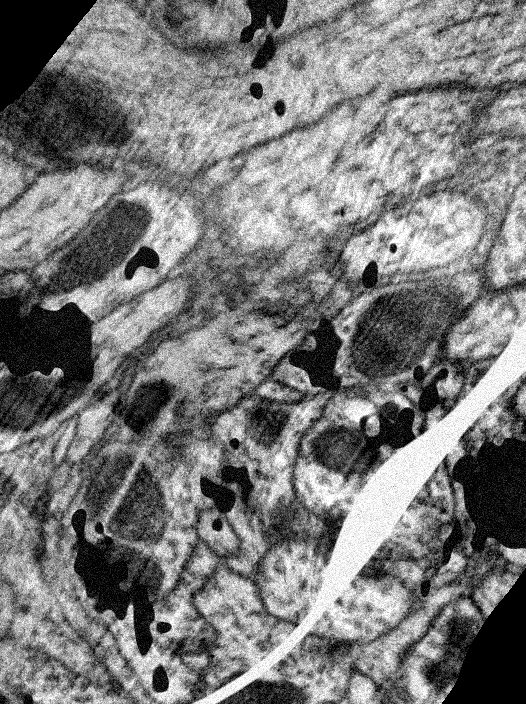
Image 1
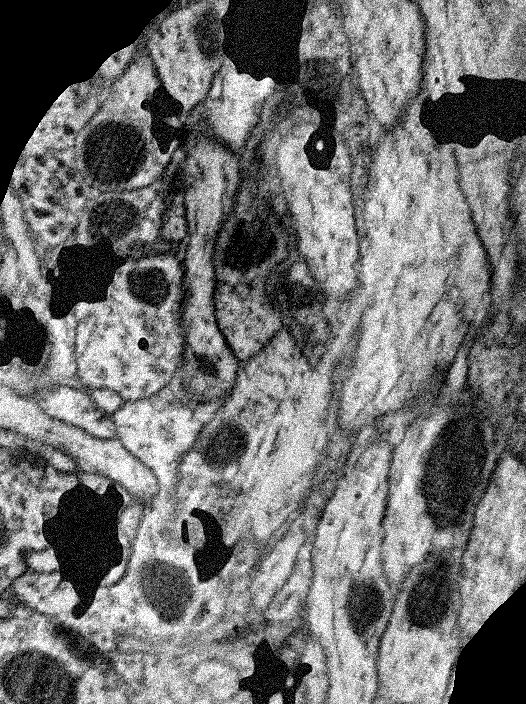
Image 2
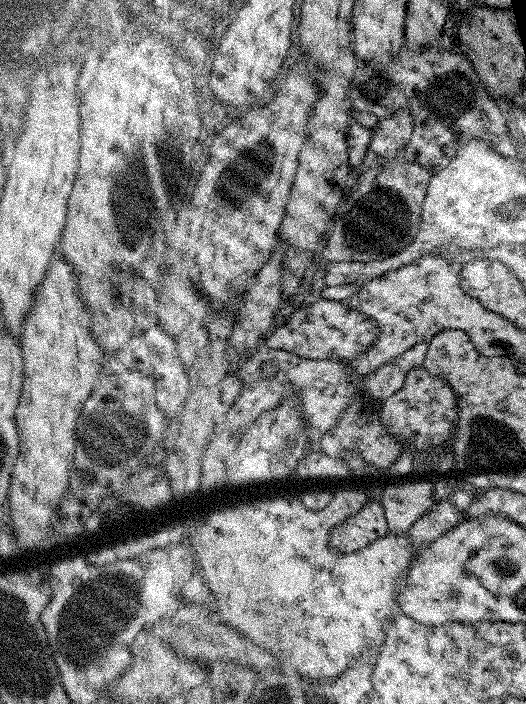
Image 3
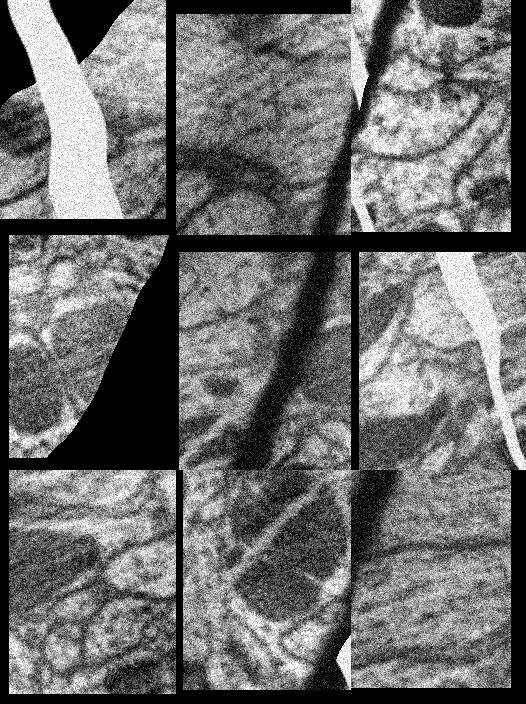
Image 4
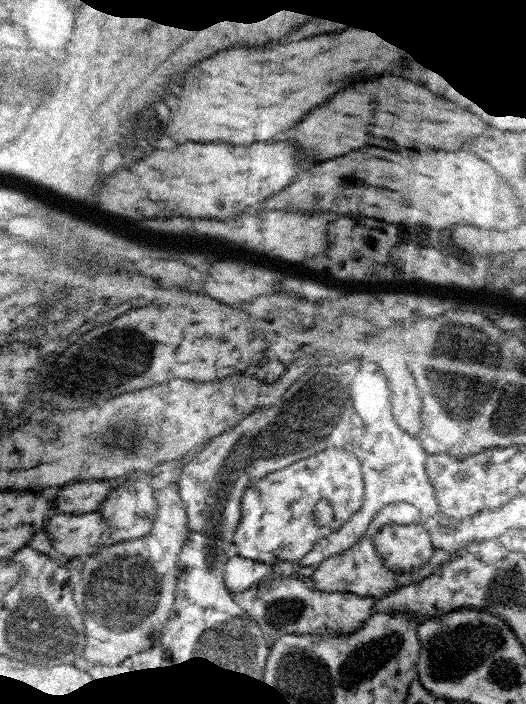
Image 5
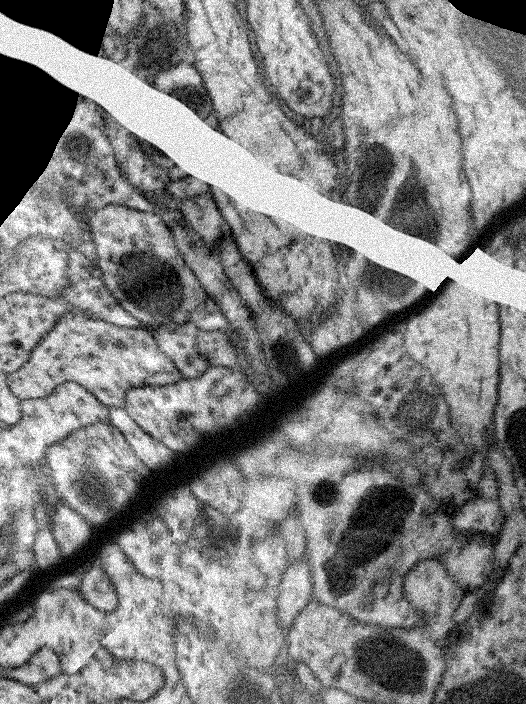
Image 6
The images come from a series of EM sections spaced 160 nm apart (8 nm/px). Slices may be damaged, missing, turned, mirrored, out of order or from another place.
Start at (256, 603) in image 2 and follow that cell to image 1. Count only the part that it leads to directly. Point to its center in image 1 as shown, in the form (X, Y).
(93, 418)

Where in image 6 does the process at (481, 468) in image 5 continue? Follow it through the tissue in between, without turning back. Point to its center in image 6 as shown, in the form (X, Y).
(96, 588)

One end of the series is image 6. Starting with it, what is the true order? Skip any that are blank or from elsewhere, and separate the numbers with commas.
6, 3, 5, 4, 1, 2

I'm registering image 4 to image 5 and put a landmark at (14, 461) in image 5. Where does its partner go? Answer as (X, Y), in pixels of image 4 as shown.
(138, 517)

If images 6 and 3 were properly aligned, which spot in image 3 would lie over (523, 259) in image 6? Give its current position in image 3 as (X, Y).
(14, 287)

